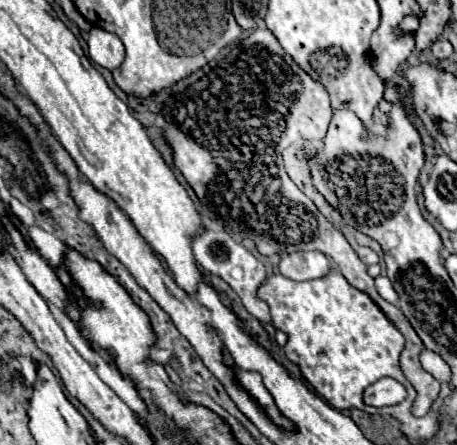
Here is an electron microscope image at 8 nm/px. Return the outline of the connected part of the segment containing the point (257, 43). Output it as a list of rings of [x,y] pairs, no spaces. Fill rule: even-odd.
[[[256,28],[240,42],[240,48],[232,48],[232,52],[208,74],[190,74],[176,82],[176,86],[166,88],[166,92],[164,140],[172,148],[174,166],[202,202],[202,214],[240,232],[242,238],[252,238],[264,256],[298,250],[318,250],[330,256],[338,264],[342,276],[354,288],[366,292],[406,338],[400,366],[418,392],[412,414],[428,414],[432,402],[438,398],[440,382],[420,364],[418,356],[424,350],[422,340],[400,308],[386,302],[376,292],[374,278],[366,274],[366,264],[356,256],[344,234],[320,214],[304,192],[300,192],[282,164],[282,150],[290,142],[324,138],[332,118],[330,98],[324,86],[312,80],[284,52],[270,30]],[[268,178],[276,178],[276,196],[264,186]]]

